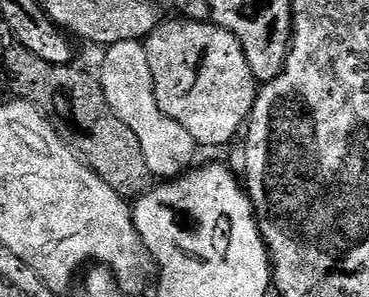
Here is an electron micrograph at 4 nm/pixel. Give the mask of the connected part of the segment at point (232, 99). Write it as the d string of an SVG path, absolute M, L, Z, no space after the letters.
M175 18L161 21L143 40L158 109L178 121L201 148L224 147L245 130L256 104L256 78L234 33L210 22Z

